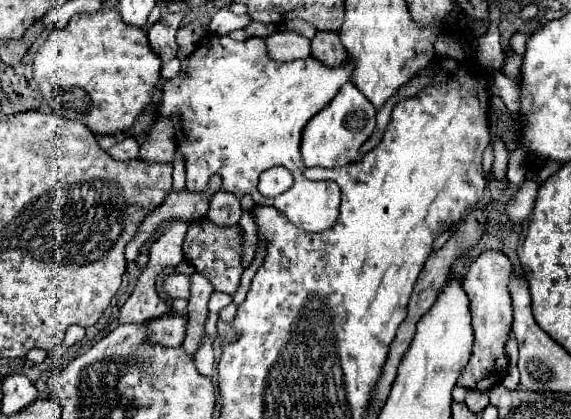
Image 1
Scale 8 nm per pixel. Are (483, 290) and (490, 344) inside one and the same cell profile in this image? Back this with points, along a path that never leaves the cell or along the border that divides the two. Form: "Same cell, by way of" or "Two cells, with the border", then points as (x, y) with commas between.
Same cell, by way of (491, 317)

